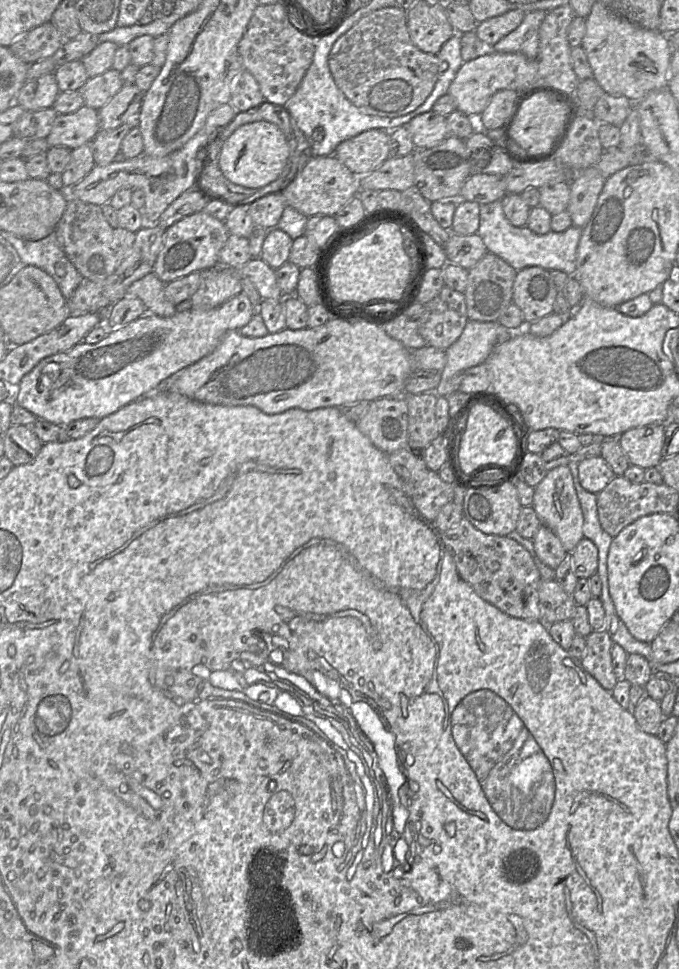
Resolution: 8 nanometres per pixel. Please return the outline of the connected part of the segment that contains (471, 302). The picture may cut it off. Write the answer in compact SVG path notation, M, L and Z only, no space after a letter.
M487 253L468 270L468 281L464 291L469 320L497 321L506 308L513 303L513 285L517 272L499 256Z

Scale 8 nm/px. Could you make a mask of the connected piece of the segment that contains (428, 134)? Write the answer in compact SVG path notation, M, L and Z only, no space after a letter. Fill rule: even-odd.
M428 111L417 115L407 123L415 149L435 147L449 136L446 117Z

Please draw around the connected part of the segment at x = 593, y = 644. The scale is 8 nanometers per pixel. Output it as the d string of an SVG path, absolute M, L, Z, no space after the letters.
M605 630L592 631L585 638L585 656L581 663L604 689L611 692L618 681L613 670L611 656L614 642Z

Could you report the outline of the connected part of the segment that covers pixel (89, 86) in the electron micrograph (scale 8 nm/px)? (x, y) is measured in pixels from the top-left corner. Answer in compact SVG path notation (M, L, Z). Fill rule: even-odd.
M111 68L101 75L88 78L80 92L84 105L95 110L102 108L124 86L121 72Z

